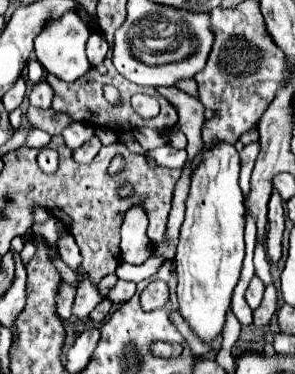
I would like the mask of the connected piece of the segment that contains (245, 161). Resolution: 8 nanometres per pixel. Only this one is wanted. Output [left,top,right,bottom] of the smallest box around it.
[239,143,258,200]

